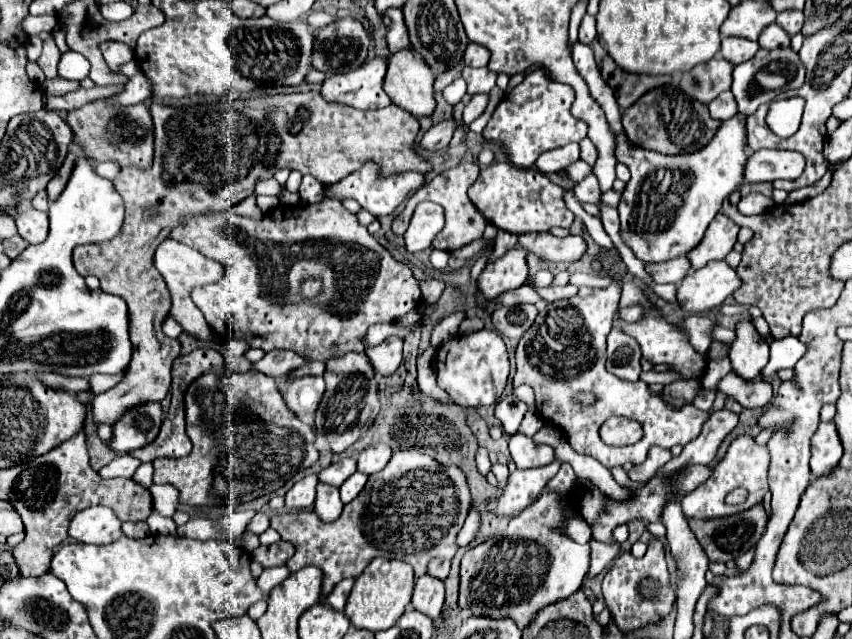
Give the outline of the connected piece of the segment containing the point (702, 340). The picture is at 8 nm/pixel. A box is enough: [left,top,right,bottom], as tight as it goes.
[678,316,712,354]

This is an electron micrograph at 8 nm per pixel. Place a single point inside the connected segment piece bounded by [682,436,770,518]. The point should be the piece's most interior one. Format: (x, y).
(746, 464)

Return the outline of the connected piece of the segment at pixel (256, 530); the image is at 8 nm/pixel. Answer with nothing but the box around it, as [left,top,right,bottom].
[248,514,268,536]

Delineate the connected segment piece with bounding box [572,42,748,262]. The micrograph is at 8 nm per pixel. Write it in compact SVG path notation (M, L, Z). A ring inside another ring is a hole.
M576 42L572 46L572 58L574 58L574 64L576 64L578 72L582 74L582 78L586 78L592 96L598 100L598 104L606 112L610 128L614 130L614 134L618 138L618 148L616 148L618 162L624 162L632 172L632 178L626 184L620 206L618 206L620 232L622 232L624 242L634 250L636 258L640 258L642 262L664 262L664 260L672 260L672 258L688 254L704 238L708 224L714 220L714 216L722 208L722 200L728 198L734 190L738 190L738 186L744 180L742 174L744 174L744 166L748 160L748 154L746 154L746 116L736 114L734 118L722 122L722 126L720 126L718 134L712 138L712 142L694 154L664 156L664 154L658 154L652 150L632 148L626 140L624 130L622 130L618 102L616 102L610 86L600 76L592 48L588 44ZM658 168L680 170L682 176L686 180L690 180L688 188L680 196L682 198L680 208L672 216L666 216L666 218L662 218L662 212L658 208L654 208L654 206L646 204L646 200L642 200L642 196L644 196L642 186L646 184L650 174L654 174Z

